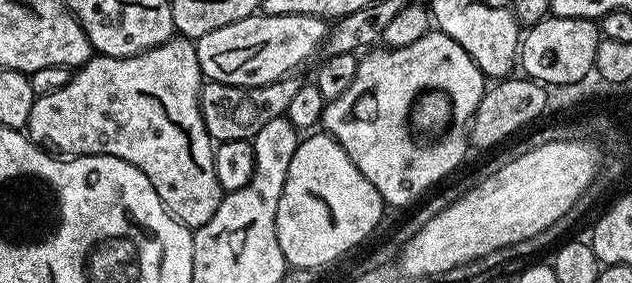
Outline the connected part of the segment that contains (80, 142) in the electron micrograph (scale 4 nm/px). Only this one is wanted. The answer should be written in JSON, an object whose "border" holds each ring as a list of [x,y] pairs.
{"border":[[[180,35],[134,57],[93,55],[70,76],[66,85],[50,93],[42,93],[34,100],[27,136],[42,149],[57,155],[90,157],[102,153],[139,167],[139,171],[151,179],[166,209],[181,224],[196,227],[207,223],[207,219],[215,215],[223,196],[215,173],[215,142],[201,118],[202,84],[196,44]]]}

